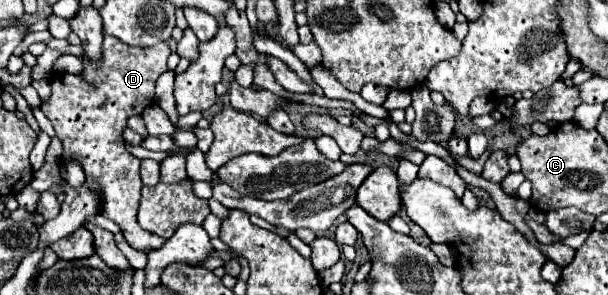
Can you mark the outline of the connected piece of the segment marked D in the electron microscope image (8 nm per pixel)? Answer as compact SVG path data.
M115 36L103 38L103 56L93 62L83 60L81 74L55 74L51 84L51 96L41 102L41 112L51 120L57 138L63 144L63 162L77 162L83 166L87 186L101 198L101 214L113 220L125 240L143 252L161 248L165 238L143 230L137 224L137 206L141 198L141 160L129 154L123 140L123 130L129 116L141 114L155 102L155 80L167 70L167 58L171 48L167 42L159 42L151 48L135 48L123 44Z

